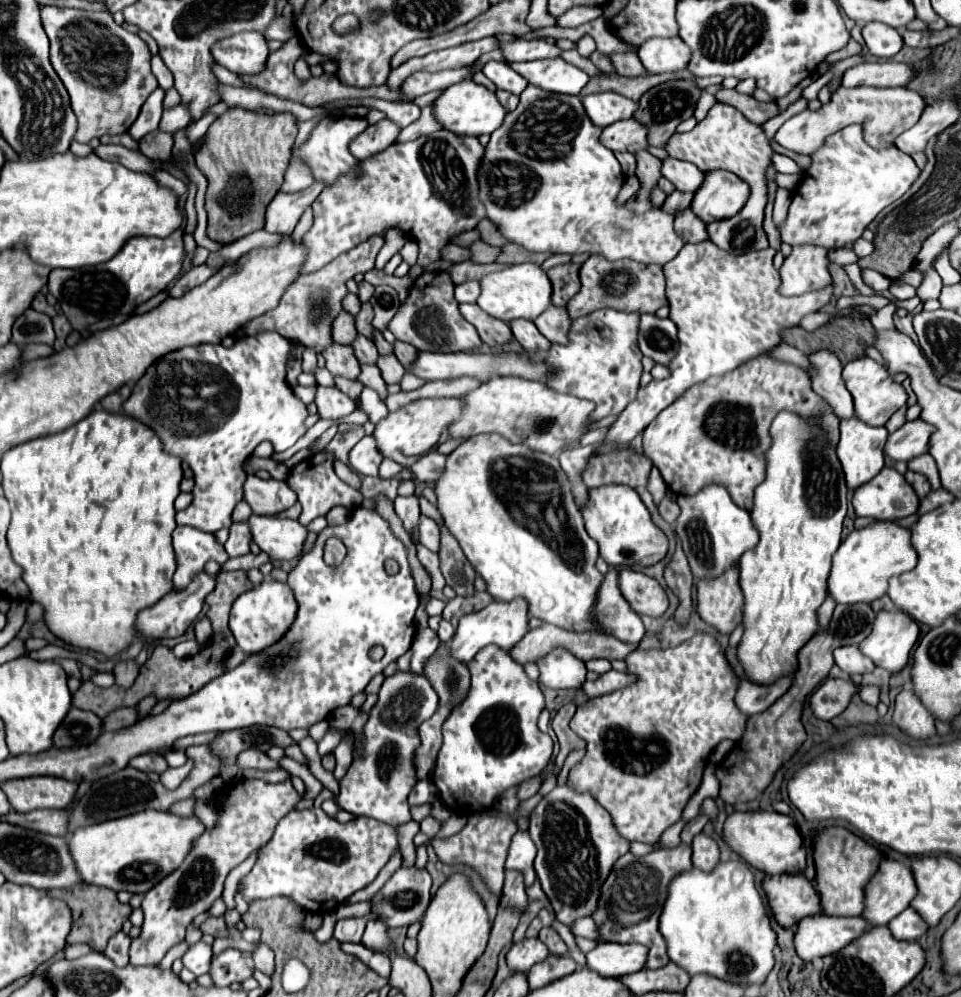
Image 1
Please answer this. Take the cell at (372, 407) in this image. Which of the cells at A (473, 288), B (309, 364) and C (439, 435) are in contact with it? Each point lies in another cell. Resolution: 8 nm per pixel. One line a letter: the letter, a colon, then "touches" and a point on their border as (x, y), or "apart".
A: apart
B: apart
C: touches (382, 418)

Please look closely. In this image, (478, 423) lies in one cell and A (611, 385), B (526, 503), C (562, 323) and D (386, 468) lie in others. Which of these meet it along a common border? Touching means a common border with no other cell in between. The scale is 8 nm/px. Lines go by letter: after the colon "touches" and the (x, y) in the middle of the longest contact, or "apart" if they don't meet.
A: touches (574, 396)
B: touches (532, 448)
C: apart
D: apart

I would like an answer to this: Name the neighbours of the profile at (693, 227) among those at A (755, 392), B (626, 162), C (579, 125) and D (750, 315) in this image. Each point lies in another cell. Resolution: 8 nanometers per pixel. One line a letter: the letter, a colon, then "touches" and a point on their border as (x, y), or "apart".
A: apart
B: apart
C: touches (676, 232)
D: touches (696, 242)

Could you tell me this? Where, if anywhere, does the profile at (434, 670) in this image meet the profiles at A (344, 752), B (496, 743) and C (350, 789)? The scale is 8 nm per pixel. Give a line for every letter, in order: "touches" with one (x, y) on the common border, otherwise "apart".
A: apart
B: touches (469, 687)
C: touches (432, 688)

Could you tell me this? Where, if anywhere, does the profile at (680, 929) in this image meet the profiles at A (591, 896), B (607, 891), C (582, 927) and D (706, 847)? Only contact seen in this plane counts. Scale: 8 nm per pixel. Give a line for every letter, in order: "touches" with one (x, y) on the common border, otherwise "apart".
A: apart
B: touches (662, 911)
C: apart
D: touches (704, 871)

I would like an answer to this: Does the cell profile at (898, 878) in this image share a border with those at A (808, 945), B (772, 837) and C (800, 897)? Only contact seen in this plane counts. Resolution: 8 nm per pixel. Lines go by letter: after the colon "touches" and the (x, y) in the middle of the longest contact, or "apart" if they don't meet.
A: touches (865, 920)
B: apart
C: apart

